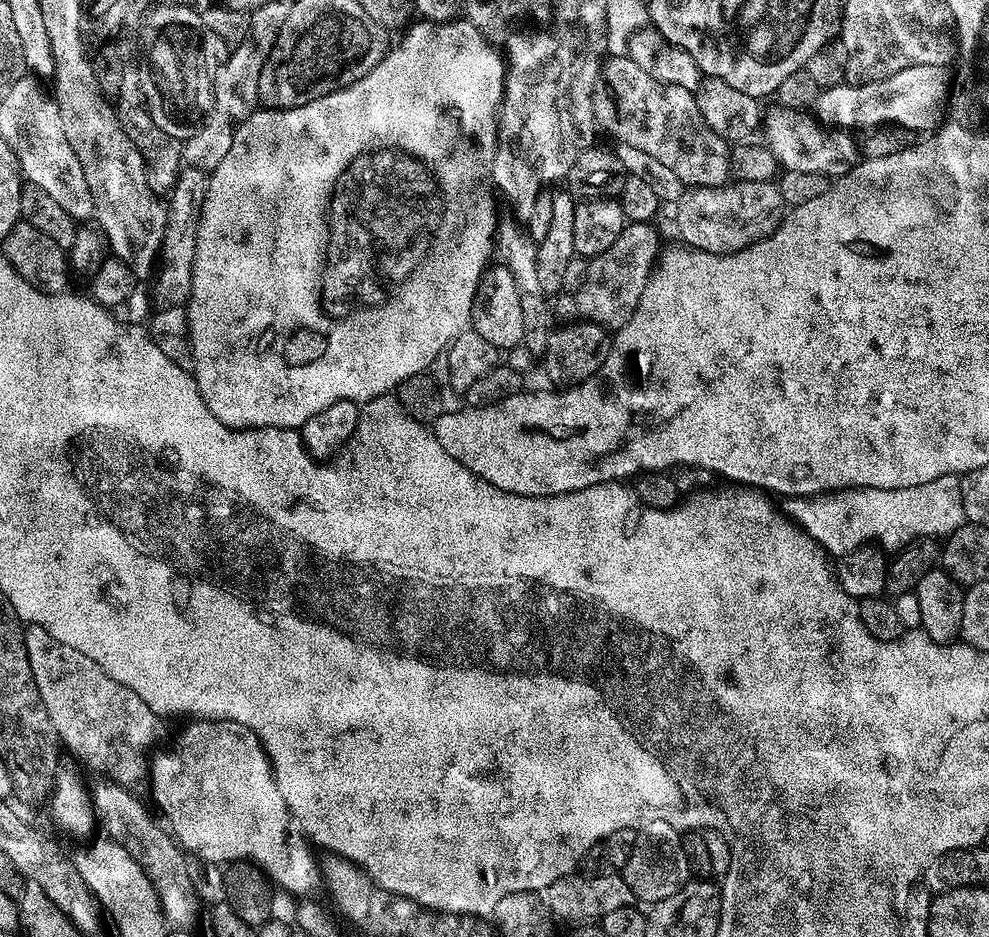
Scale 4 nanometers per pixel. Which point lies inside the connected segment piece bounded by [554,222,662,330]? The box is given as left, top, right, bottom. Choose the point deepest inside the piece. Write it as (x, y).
(614, 281)

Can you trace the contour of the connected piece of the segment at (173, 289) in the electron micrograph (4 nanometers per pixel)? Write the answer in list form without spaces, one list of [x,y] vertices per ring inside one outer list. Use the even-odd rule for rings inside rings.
[[[181,167],[180,176],[176,179],[167,201],[168,225],[164,231],[164,246],[160,264],[161,282],[156,288],[156,296],[164,306],[187,305],[193,286],[189,272],[191,272],[192,252],[195,241],[193,233],[196,232],[196,223],[200,220],[200,211],[204,195],[208,189],[208,176],[201,168]]]

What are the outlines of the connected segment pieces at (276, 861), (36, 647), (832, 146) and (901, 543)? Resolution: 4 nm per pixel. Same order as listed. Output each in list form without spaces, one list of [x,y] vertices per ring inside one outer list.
[[[196,718],[188,723],[192,724],[181,730],[176,745],[169,752],[160,752],[150,760],[152,796],[157,804],[155,807],[158,812],[160,807],[159,815],[166,821],[166,827],[176,843],[189,857],[197,856],[208,864],[253,864],[277,889],[280,887],[284,892],[300,896],[296,898],[307,897],[304,895],[314,891],[319,884],[321,887],[321,865],[318,860],[316,864],[312,857],[313,849],[309,841],[294,831],[292,811],[286,806],[286,798],[282,798],[282,790],[278,790],[272,761],[268,759],[264,743],[256,737],[254,730],[229,720]]]
[[[29,624],[24,628],[24,641],[26,642],[26,658],[30,658],[30,670],[34,670],[34,682],[38,686],[38,694],[42,694],[42,706],[46,706],[46,714],[50,714],[50,722],[54,722],[54,730],[58,734],[61,745],[65,749],[70,748],[74,755],[85,760],[92,767],[97,768],[100,774],[105,774],[109,779],[120,782],[132,782],[135,776],[145,775],[146,772],[146,756],[144,760],[144,750],[151,744],[152,739],[156,736],[156,723],[158,717],[154,710],[150,710],[150,706],[146,706],[146,702],[142,702],[142,698],[138,698],[138,694],[134,694],[134,690],[126,690],[126,686],[122,686],[122,682],[114,682],[114,678],[110,678],[98,666],[98,662],[94,662],[90,658],[86,658],[86,654],[80,653],[78,650],[66,646],[66,642],[58,642],[58,638],[46,634],[46,630],[42,630],[42,626],[37,624]]]
[[[777,107],[763,117],[762,132],[768,135],[766,147],[774,154],[781,169],[793,172],[802,170],[802,174],[822,174],[829,178],[845,176],[862,159],[862,148],[851,140],[844,130],[833,130],[817,122],[807,111],[796,112],[793,108]]]
[[[960,476],[934,478],[934,482],[922,482],[922,486],[906,486],[898,490],[858,488],[815,498],[796,498],[791,501],[791,504],[791,519],[799,525],[813,543],[832,558],[845,556],[855,551],[856,548],[865,546],[879,546],[885,553],[895,554],[907,544],[918,540],[937,538],[936,536],[946,538],[956,527],[965,523],[960,494]]]

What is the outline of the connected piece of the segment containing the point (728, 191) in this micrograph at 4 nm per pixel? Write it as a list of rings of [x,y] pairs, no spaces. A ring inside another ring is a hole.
[[[739,182],[722,188],[693,188],[675,201],[676,228],[685,245],[725,256],[742,250],[774,231],[786,215],[786,205],[775,183]]]

